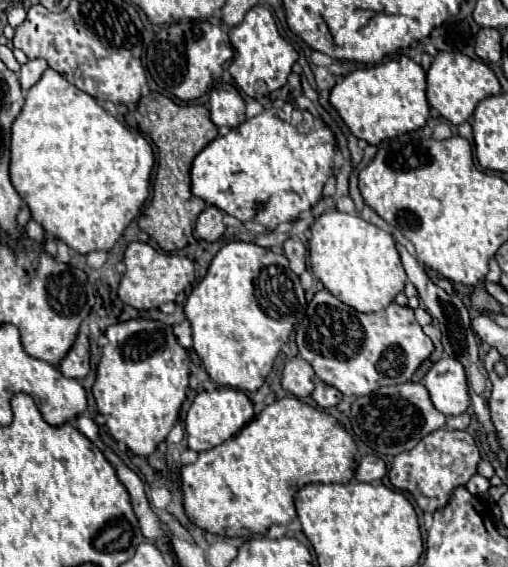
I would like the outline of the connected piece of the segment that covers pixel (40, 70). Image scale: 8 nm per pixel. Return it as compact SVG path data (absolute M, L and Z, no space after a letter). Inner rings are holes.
M31 59L25 65L21 65L21 73L19 73L21 89L27 91L31 85L35 85L47 69L49 69L49 65L45 59Z

